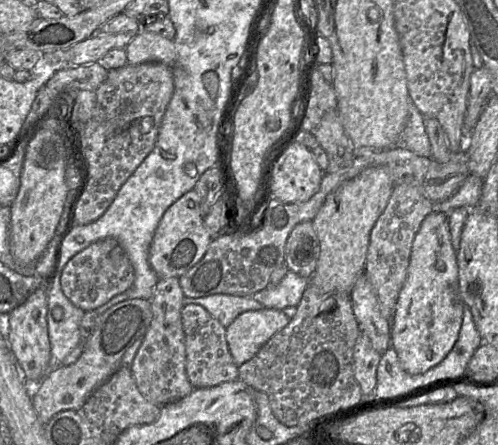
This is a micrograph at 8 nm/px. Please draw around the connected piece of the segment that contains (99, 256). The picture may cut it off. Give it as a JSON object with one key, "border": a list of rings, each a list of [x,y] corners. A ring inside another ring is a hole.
{"border":[[[115,238],[98,240],[73,256],[62,270],[60,283],[64,295],[83,311],[93,311],[114,296],[126,292],[134,282],[132,263]]]}

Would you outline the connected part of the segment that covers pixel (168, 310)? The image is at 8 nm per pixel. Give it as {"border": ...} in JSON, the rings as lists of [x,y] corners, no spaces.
{"border":[[[179,278],[159,279],[150,299],[151,323],[130,366],[140,393],[149,402],[160,407],[178,401],[194,390],[186,374],[185,333],[181,318],[183,298]]]}

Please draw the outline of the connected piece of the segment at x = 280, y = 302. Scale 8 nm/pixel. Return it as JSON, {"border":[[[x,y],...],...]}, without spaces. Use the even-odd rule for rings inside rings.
{"border":[[[288,271],[283,279],[275,286],[270,284],[252,297],[264,308],[284,310],[287,307],[297,307],[307,288],[308,279]]]}

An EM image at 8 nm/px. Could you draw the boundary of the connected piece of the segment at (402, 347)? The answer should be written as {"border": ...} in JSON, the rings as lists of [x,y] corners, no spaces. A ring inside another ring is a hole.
{"border":[[[435,210],[424,219],[414,238],[406,280],[390,324],[391,346],[404,371],[411,375],[423,374],[448,355],[458,339],[464,307],[448,215]]]}

